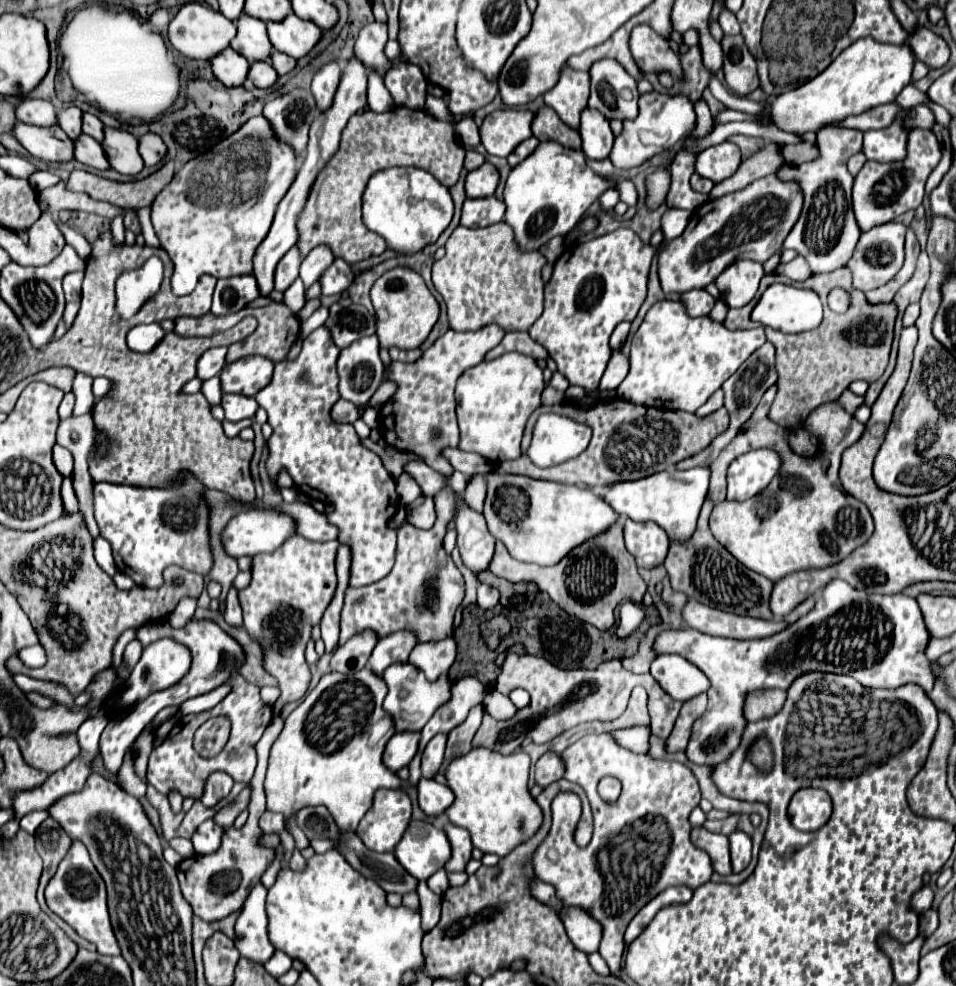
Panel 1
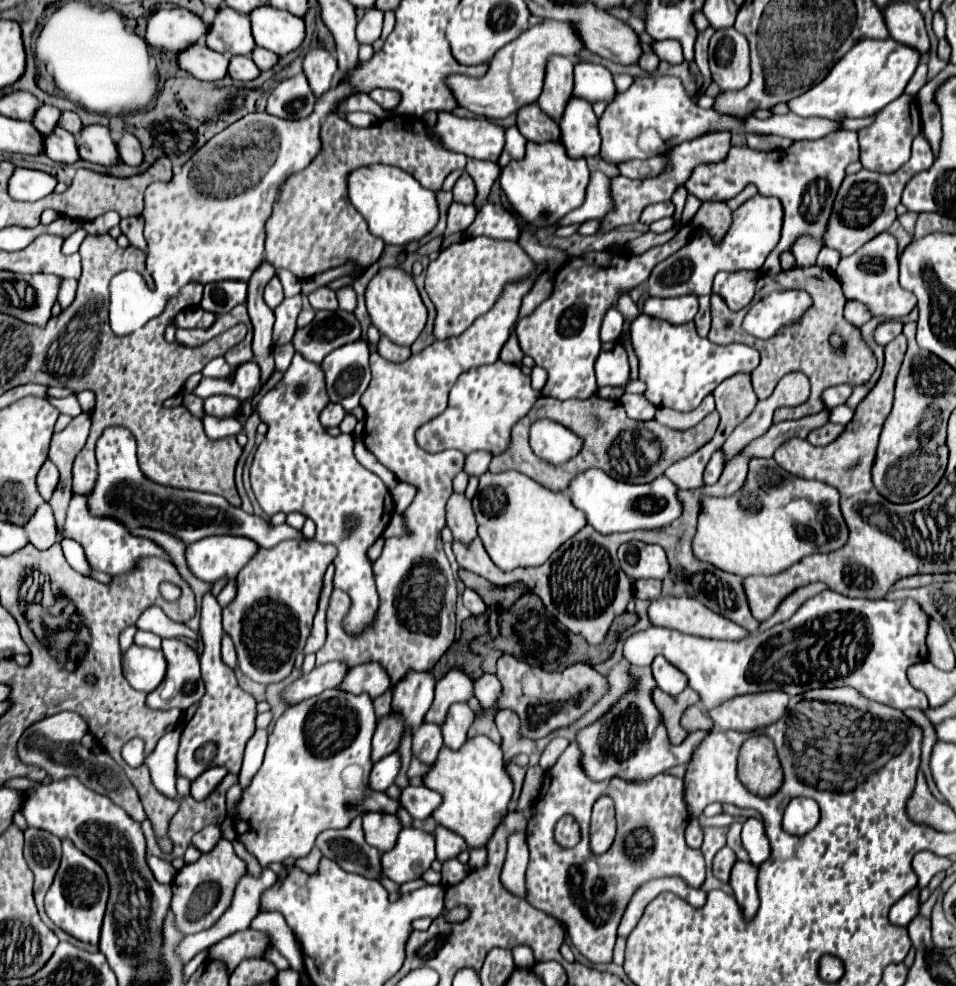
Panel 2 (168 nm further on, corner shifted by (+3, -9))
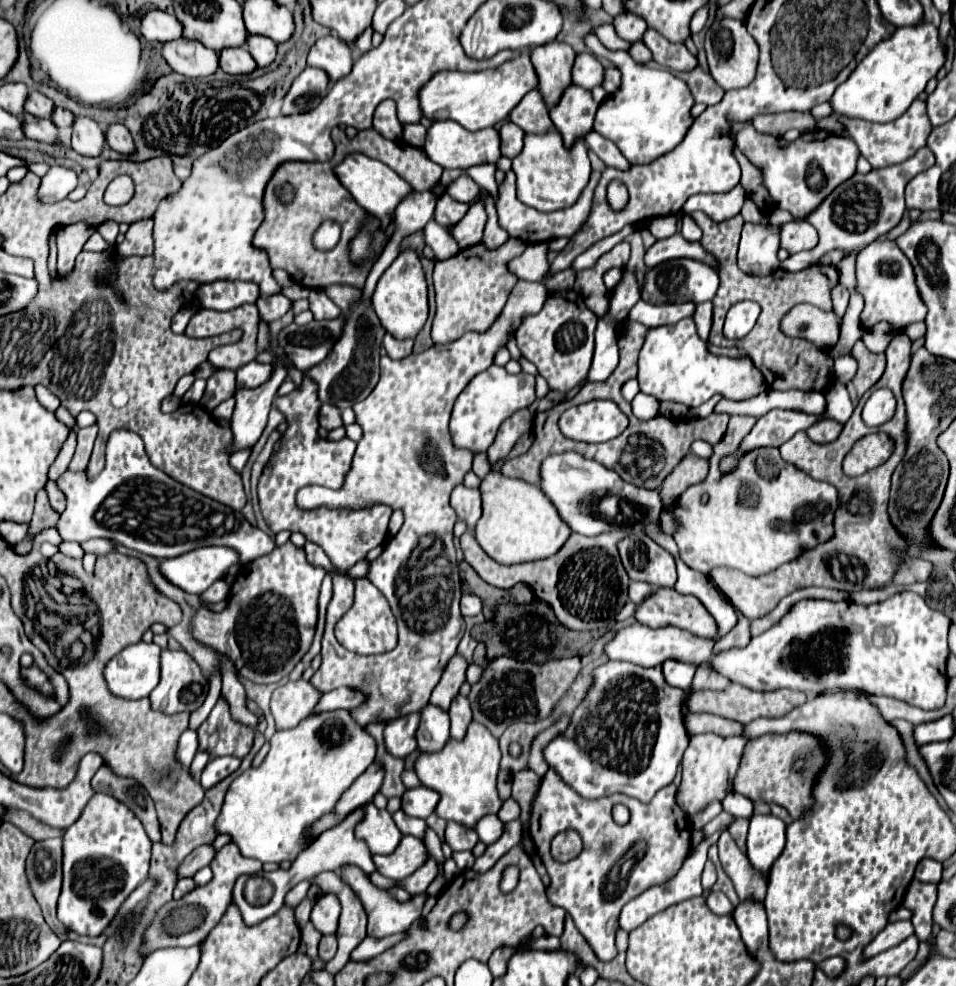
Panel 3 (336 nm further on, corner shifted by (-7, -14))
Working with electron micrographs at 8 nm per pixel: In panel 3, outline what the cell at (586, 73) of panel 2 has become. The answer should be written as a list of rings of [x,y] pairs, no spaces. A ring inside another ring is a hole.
[[[588,52],[578,54],[576,62],[574,62],[574,68],[572,68],[572,80],[580,88],[592,90],[596,86],[602,86],[602,82],[604,82],[604,68],[602,68],[602,64],[598,62],[596,56],[592,56]]]

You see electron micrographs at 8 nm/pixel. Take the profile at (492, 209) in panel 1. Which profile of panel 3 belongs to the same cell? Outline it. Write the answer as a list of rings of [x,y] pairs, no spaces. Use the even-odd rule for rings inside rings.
[[[442,194],[438,198],[438,204],[436,204],[436,212],[434,212],[434,220],[444,226],[444,228],[452,228],[454,224],[458,224],[462,220],[462,216],[466,216],[468,212],[468,204],[462,204],[462,202],[456,202],[452,200],[448,194]]]

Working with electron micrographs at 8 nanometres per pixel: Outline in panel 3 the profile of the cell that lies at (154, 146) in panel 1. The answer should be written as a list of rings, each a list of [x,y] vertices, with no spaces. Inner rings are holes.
[[[112,124],[106,130],[106,144],[124,156],[132,156],[136,152],[134,138],[130,136],[130,130],[126,130],[122,124]]]

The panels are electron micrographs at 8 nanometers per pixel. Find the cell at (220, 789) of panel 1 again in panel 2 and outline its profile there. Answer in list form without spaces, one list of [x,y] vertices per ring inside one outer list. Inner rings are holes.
[[[210,767],[206,769],[198,779],[194,779],[192,787],[190,787],[190,795],[196,799],[202,799],[204,795],[208,795],[208,791],[212,791],[212,787],[216,787],[216,783],[220,783],[220,779],[224,779],[228,771],[224,767]]]

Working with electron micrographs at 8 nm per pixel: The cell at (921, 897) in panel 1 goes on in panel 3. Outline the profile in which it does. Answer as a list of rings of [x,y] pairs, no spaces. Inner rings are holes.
[[[898,920],[898,922],[892,922],[886,926],[886,930],[882,930],[874,942],[870,942],[870,946],[866,946],[864,950],[864,956],[870,958],[878,952],[884,952],[896,944],[900,944],[902,940],[906,940],[908,936],[912,934],[912,922],[910,920]]]

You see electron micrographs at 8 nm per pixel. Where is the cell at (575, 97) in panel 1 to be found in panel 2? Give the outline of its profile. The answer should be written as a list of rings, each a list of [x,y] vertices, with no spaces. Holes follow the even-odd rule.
[[[552,55],[546,61],[546,75],[544,75],[544,87],[538,97],[538,105],[542,101],[542,111],[552,117],[554,121],[560,119],[564,111],[564,103],[572,97],[572,67],[574,63],[568,57]]]

